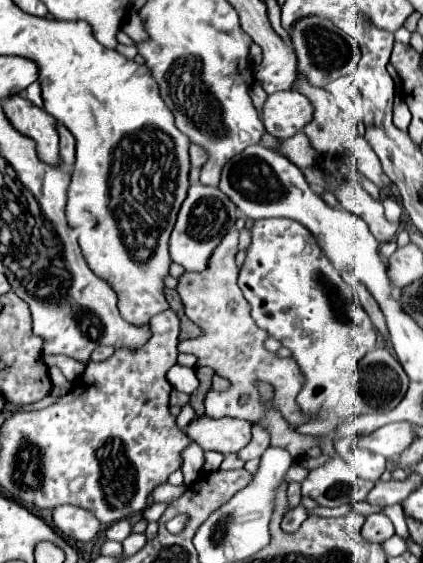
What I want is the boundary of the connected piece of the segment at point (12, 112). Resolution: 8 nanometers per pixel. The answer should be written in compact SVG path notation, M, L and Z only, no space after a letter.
M15 95L11 99L1 99L3 111L17 131L37 141L37 155L41 161L57 165L59 163L59 135L57 119L35 107L29 99Z

